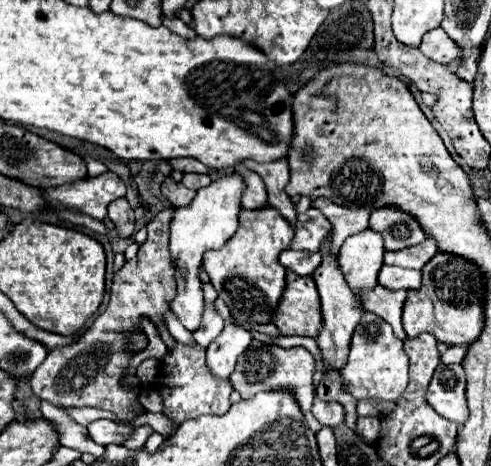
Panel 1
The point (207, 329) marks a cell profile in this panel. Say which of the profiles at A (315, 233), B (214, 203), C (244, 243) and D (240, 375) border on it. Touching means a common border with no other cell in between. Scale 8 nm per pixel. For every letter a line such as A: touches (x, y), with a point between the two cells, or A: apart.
A: apart
B: touches (203, 308)
C: touches (214, 288)
D: apart

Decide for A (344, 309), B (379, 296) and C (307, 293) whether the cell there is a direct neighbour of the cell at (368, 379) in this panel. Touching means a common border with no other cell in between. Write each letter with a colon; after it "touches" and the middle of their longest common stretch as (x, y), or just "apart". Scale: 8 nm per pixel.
A: touches (350, 341)
B: touches (387, 323)
C: apart

